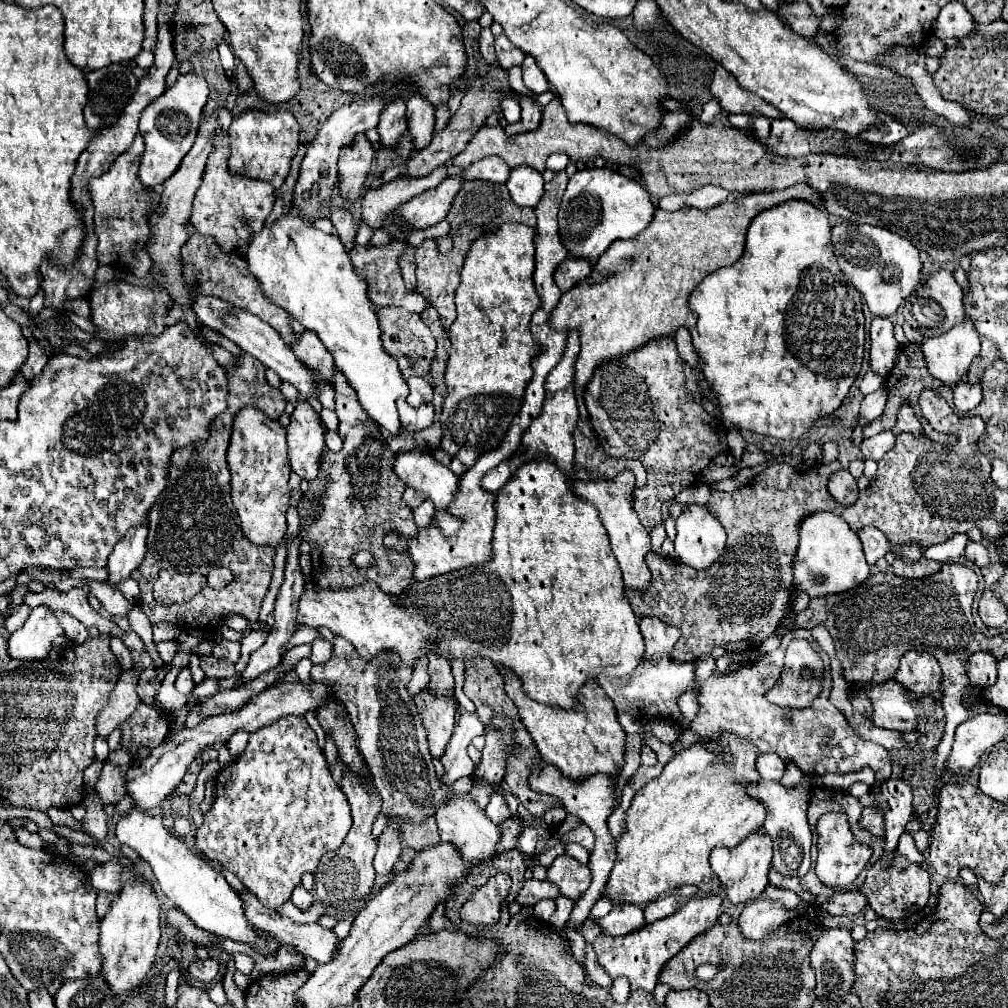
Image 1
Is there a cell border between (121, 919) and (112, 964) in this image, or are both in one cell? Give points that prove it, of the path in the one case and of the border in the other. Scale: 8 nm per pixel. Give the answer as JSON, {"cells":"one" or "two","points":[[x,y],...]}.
{"cells":"one","points":[[117,942]]}

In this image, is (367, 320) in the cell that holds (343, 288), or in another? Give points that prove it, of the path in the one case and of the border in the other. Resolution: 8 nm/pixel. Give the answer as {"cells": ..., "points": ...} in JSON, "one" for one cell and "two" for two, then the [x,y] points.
{"cells":"one","points":[[348,302]]}

